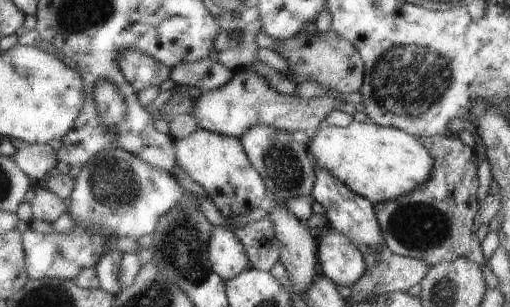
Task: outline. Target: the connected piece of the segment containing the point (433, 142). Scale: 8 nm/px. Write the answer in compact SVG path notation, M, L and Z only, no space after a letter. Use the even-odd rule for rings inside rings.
M442 135L421 136L419 139L433 157L429 179L404 196L374 205L386 247L397 255L426 261L429 266L457 258L488 266L488 259L479 247L475 222L480 203L476 196L479 184L474 149L460 139Z

